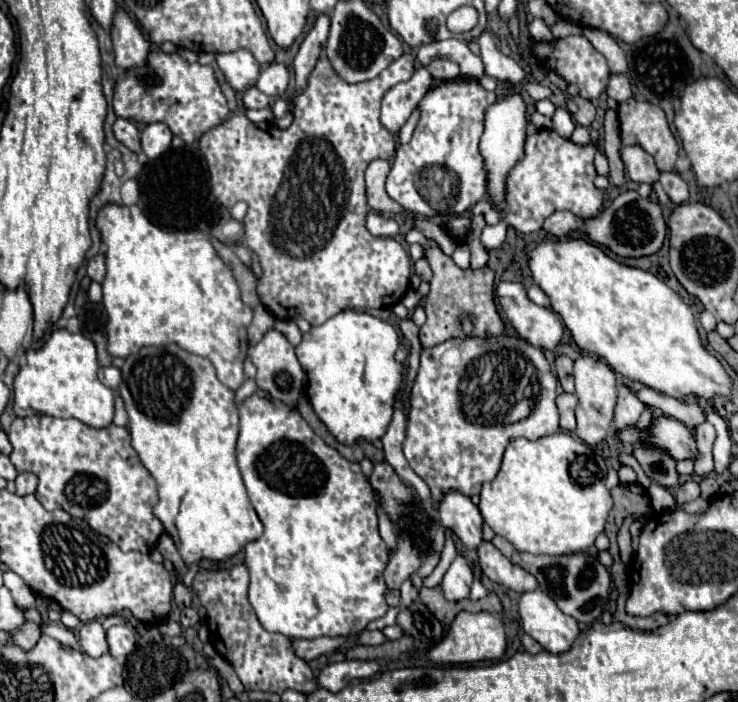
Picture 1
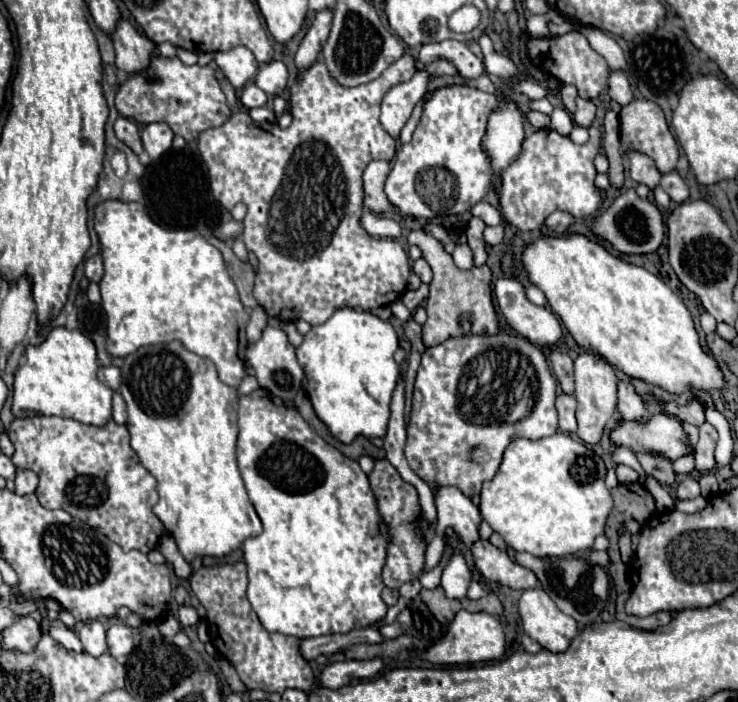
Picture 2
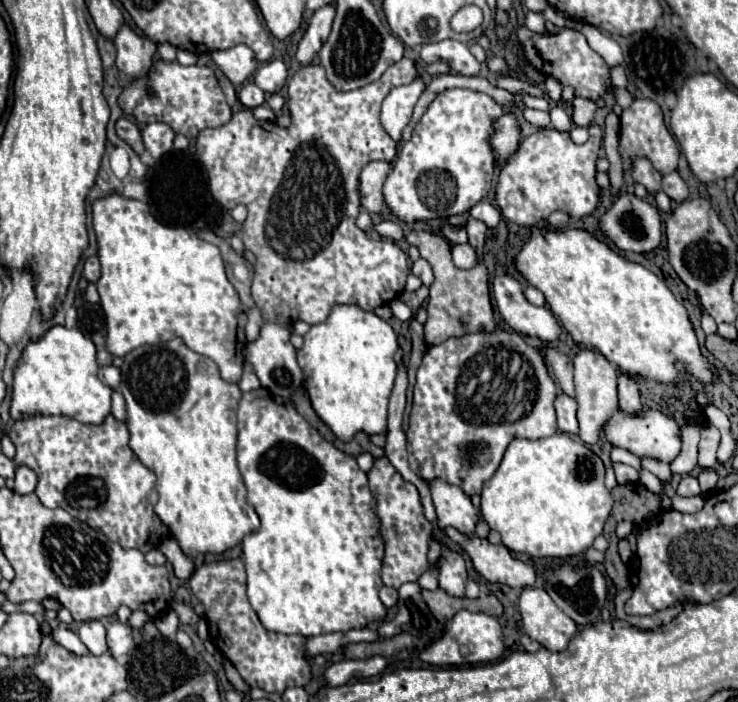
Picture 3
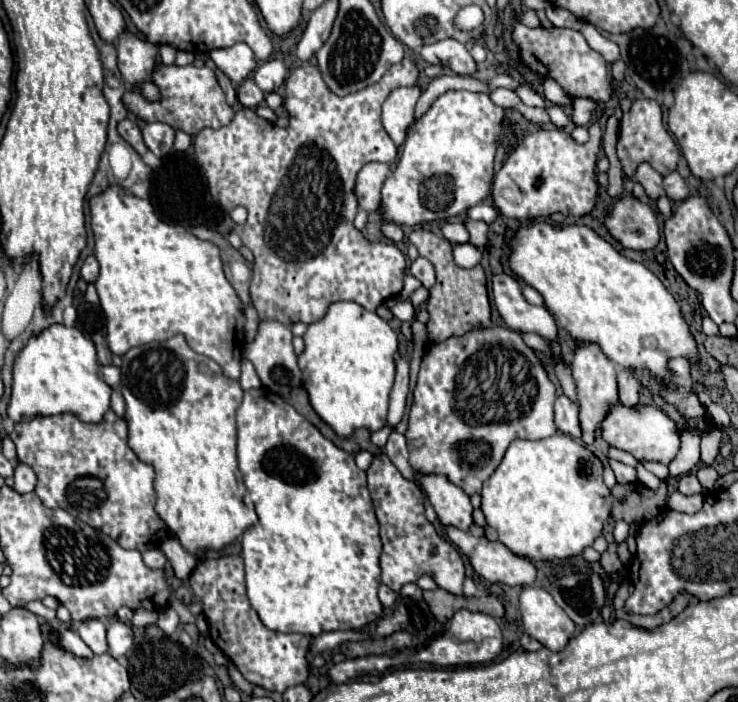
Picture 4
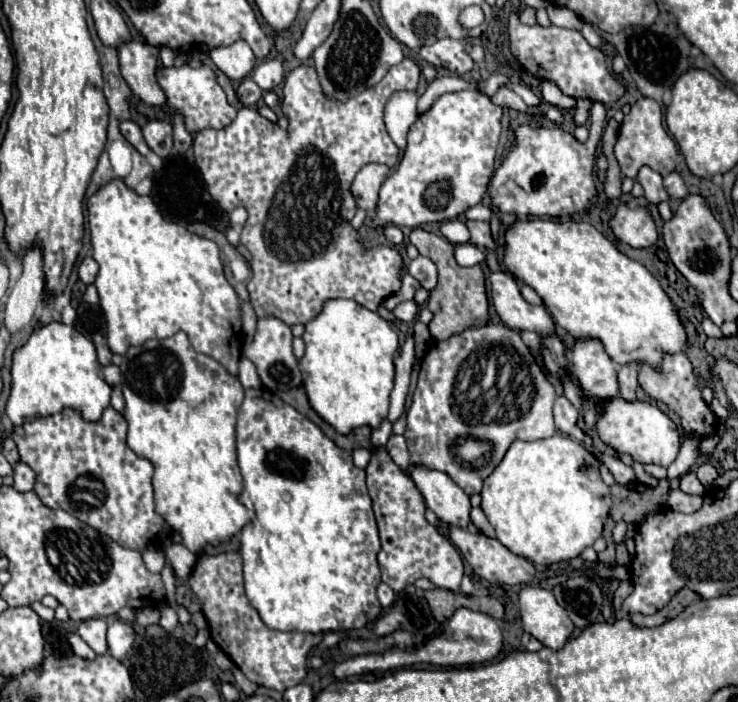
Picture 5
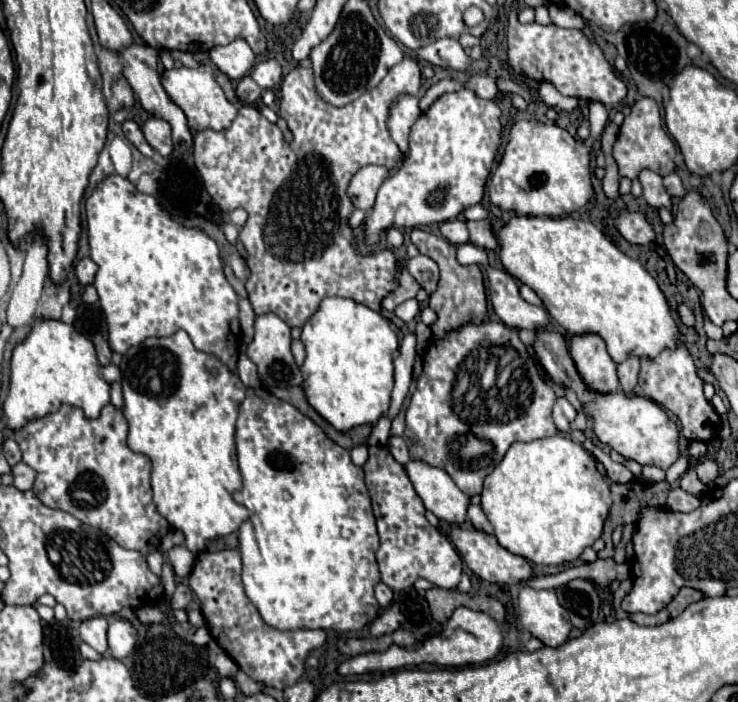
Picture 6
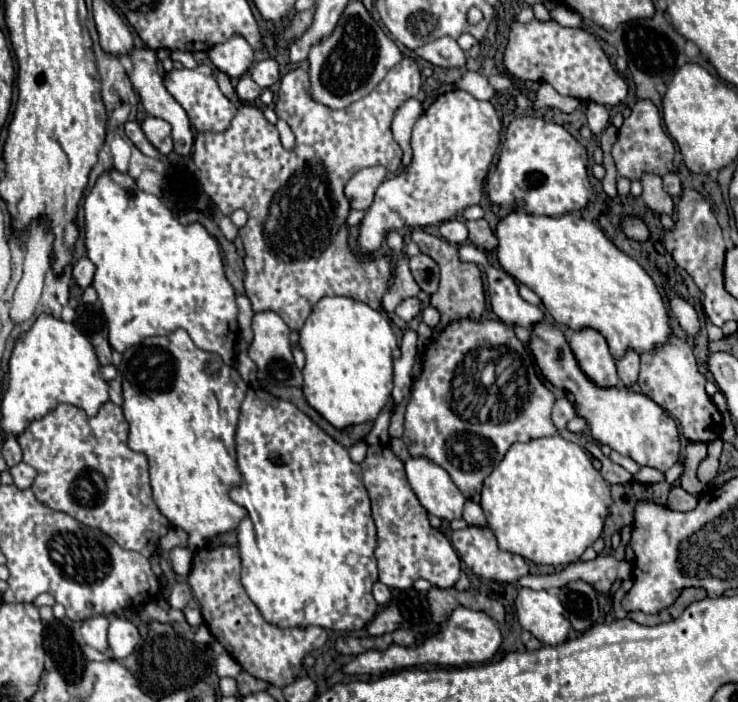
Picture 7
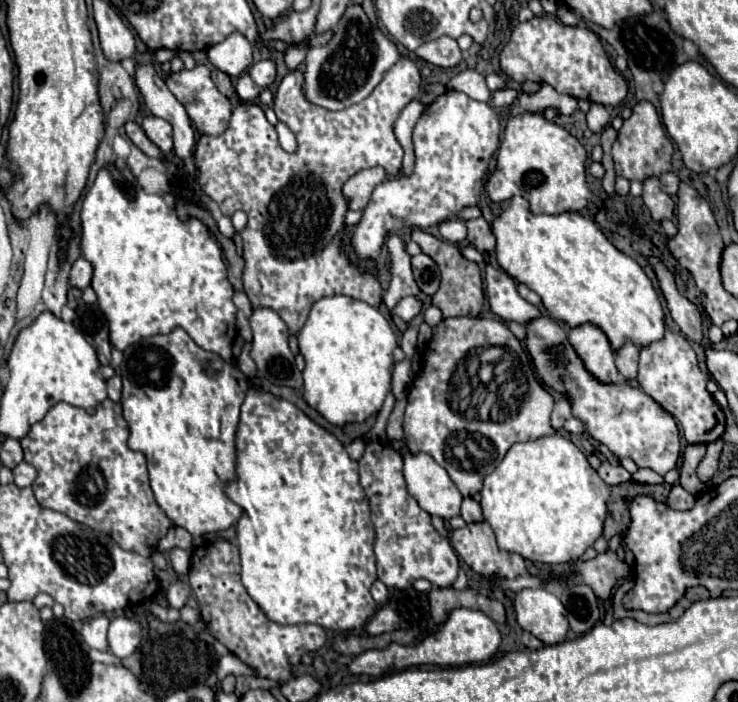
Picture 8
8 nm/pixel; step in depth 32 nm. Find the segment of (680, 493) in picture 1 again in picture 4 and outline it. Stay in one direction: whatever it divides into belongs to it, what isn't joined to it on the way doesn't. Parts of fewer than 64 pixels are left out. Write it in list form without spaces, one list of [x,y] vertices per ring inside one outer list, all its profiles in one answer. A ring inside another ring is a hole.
[[[686,474],[686,476],[682,476],[680,478],[680,482],[678,482],[678,490],[682,492],[682,494],[702,494],[704,490],[702,490],[702,486],[700,486],[700,482],[698,482],[698,478],[694,476],[694,474]]]

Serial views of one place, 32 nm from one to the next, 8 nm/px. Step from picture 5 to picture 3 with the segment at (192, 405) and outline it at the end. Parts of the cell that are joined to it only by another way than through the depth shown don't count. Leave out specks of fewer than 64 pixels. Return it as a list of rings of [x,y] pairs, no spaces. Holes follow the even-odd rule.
[[[172,338],[170,342],[162,342],[162,344],[152,344],[152,346],[140,346],[132,352],[128,352],[124,356],[124,364],[122,364],[122,384],[120,384],[120,392],[124,394],[126,400],[126,424],[128,424],[128,432],[130,432],[130,448],[134,450],[134,454],[140,458],[142,464],[146,464],[150,470],[154,470],[156,474],[156,492],[158,492],[158,504],[154,506],[154,512],[160,516],[160,520],[168,526],[168,530],[174,534],[174,538],[178,540],[180,548],[184,550],[184,554],[188,556],[196,556],[196,554],[206,554],[206,552],[214,552],[220,554],[232,546],[236,546],[246,534],[250,534],[252,530],[258,528],[260,520],[258,514],[254,510],[250,510],[248,502],[246,502],[246,486],[242,482],[242,474],[238,470],[236,464],[236,408],[240,404],[242,392],[238,388],[238,384],[234,382],[226,382],[220,376],[218,366],[214,364],[214,360],[204,358],[196,352],[192,352],[182,338]]]

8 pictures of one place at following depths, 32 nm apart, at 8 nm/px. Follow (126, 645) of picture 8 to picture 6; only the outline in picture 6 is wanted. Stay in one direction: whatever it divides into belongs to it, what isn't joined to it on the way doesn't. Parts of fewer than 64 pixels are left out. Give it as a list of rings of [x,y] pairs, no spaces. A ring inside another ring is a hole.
[[[114,618],[108,626],[108,648],[114,658],[120,660],[131,655],[137,646],[136,628],[122,618]]]

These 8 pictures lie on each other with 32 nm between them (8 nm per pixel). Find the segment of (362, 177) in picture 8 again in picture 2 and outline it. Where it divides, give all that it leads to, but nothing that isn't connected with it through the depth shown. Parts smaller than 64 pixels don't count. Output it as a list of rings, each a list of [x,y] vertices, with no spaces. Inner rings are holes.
[[[376,160],[370,162],[364,170],[364,206],[374,214],[390,212],[392,206],[384,194],[384,182],[390,172],[390,164]]]

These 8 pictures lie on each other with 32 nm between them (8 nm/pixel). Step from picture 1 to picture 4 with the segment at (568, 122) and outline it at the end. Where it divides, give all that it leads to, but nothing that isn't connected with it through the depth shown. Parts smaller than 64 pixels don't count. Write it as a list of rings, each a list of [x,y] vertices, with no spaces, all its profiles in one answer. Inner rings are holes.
[[[548,106],[548,116],[550,116],[552,124],[558,128],[564,128],[568,124],[568,116],[562,106]]]

